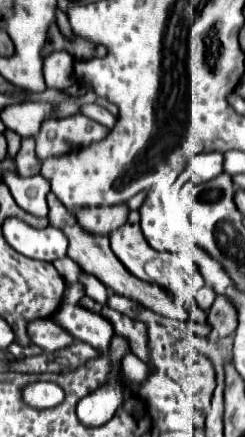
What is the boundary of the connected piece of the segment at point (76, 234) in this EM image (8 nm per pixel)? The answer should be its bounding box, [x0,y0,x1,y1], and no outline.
[46,193,178,317]

